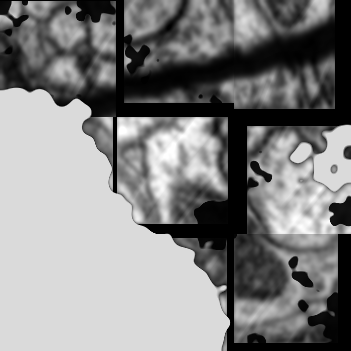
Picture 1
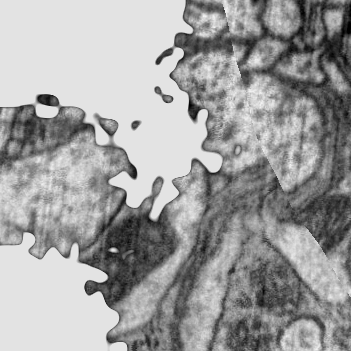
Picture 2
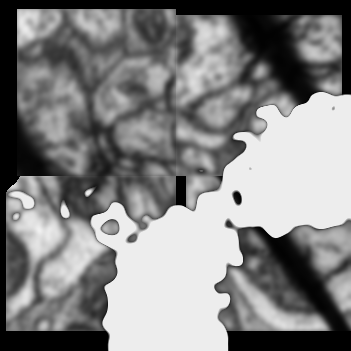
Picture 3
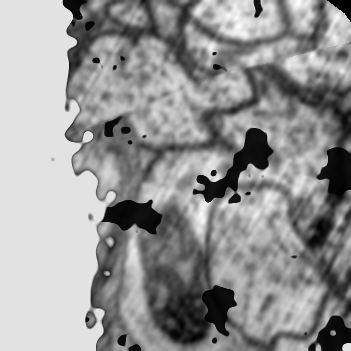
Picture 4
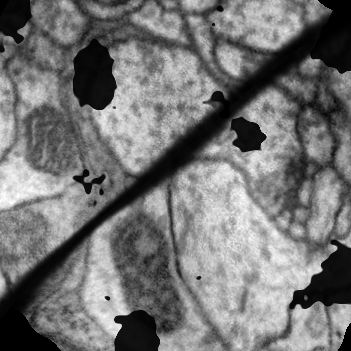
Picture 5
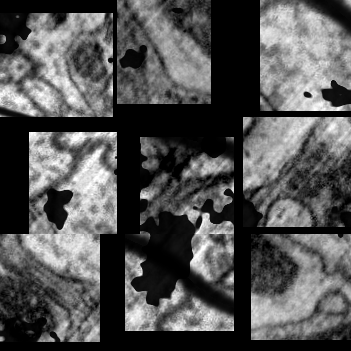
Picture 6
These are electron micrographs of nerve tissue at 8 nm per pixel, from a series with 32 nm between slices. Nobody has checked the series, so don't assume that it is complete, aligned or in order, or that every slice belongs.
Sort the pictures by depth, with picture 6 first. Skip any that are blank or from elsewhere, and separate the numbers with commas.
6, 5, 2, 4, 1, 3

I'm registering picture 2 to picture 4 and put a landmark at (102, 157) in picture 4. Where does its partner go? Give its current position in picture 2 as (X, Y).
(250, 209)

